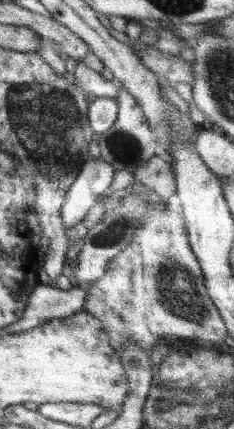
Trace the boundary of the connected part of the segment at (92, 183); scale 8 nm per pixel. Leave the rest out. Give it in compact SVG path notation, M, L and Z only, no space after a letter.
M101 157L86 161L76 180L68 188L61 217L65 228L72 228L82 223L88 210L98 202L98 196L108 190L114 178L113 166Z

